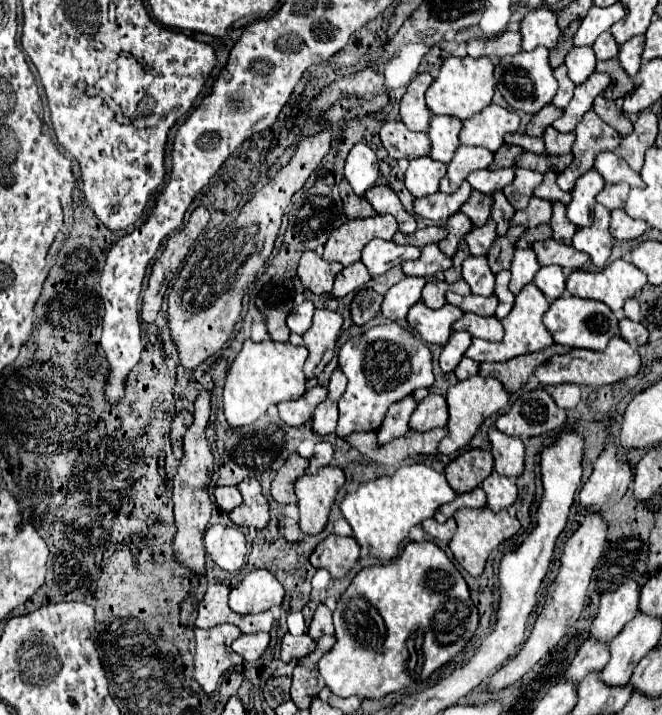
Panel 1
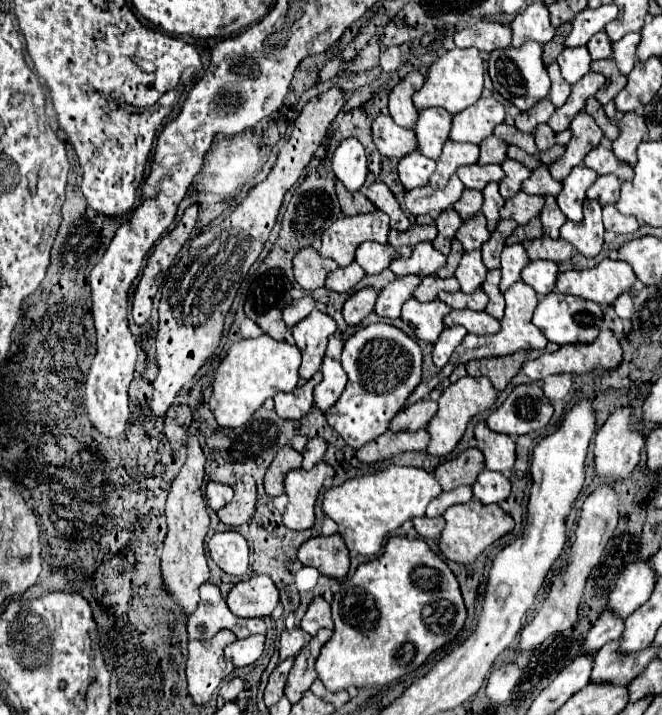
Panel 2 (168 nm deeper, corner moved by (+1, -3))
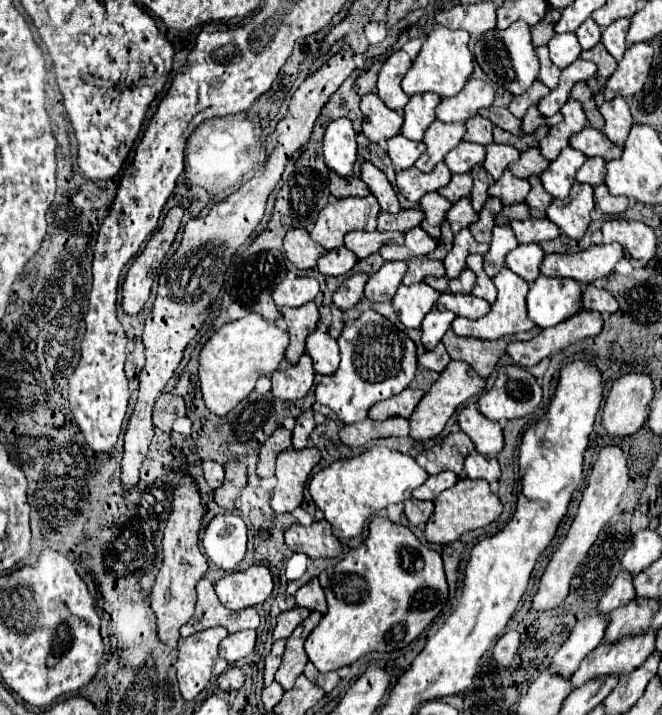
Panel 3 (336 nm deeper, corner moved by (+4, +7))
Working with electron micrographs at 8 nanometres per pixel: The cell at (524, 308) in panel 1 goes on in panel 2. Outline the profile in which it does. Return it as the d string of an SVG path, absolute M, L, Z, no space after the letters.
M517 281L517 283L513 283L503 295L505 295L507 307L505 307L505 317L501 319L501 331L499 331L497 335L489 335L489 337L487 337L487 335L485 335L485 337L465 335L463 343L453 351L453 355L451 355L451 359L449 359L449 365L445 365L445 369L441 369L433 379L423 381L423 383L409 395L409 399L405 401L403 407L409 407L411 403L423 399L423 397L437 385L439 379L443 379L445 375L449 375L449 373L451 373L457 365L461 365L461 363L469 363L469 361L473 361L473 359L485 359L485 357L493 357L493 355L511 355L511 353L521 351L521 349L545 349L545 345L547 345L545 335L531 323L533 311L535 311L535 307L537 307L537 303L539 303L533 287L529 287L529 285L523 283L523 281Z

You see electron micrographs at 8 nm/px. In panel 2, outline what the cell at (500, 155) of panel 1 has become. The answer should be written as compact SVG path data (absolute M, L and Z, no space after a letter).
M491 135L485 139L485 143L481 143L479 165L491 165L491 163L501 165L505 159L507 159L507 145L501 139Z

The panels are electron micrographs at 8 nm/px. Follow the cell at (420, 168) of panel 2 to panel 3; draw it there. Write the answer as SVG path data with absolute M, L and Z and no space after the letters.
M396 135L392 139L388 139L388 157L392 159L396 171L408 169L414 165L414 161L426 151L424 143L418 141L410 141L404 135Z

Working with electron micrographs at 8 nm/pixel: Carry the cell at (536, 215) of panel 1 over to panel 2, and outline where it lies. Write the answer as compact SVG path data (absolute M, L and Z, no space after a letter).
M519 191L513 199L509 199L505 203L505 207L501 209L501 217L503 219L513 219L519 225L527 225L531 219L539 217L543 203L545 203L543 197L527 195L527 193Z

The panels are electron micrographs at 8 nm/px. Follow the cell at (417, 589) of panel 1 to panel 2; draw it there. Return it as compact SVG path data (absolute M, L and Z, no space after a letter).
M391 537L385 545L385 553L373 561L367 561L363 565L357 567L355 575L349 577L347 581L341 583L339 591L335 593L333 597L333 603L331 603L331 611L333 611L333 621L335 621L335 629L333 629L333 637L325 643L325 647L321 649L321 655L317 657L315 661L315 671L319 675L319 679L323 681L323 685L327 687L327 691L343 691L343 689L349 689L349 687L385 687L397 679L401 679L403 675L409 675L413 673L417 667L421 667L431 653L435 653L437 649L449 645L455 641L457 633L463 629L465 625L465 619L467 619L467 609L465 609L465 603L463 603L463 597L461 597L461 589L459 589L459 583L455 579L455 575L451 573L451 569L447 567L447 563L443 559L439 559L431 549L429 545L423 541L423 539L407 539L407 537Z

